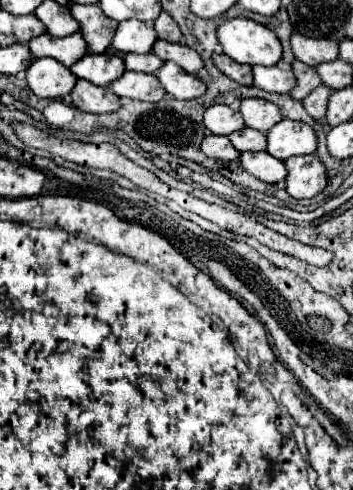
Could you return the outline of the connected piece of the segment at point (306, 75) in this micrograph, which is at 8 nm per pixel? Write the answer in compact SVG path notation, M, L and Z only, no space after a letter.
M293 61L293 65L291 65L291 69L293 69L293 73L295 73L295 79L297 79L297 85L289 91L289 95L293 97L293 99L305 99L317 85L321 85L321 79L319 79L319 75L315 73L315 69L313 67L309 67L309 65L303 65L301 61Z

